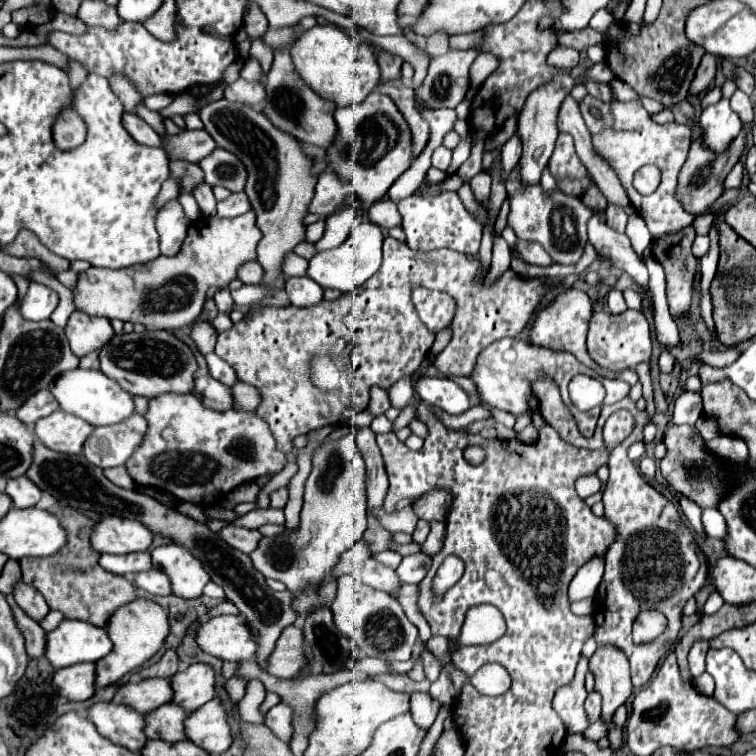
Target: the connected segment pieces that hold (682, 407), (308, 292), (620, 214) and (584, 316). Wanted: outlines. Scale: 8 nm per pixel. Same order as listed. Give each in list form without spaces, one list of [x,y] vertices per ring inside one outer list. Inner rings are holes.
[[[683,392],[673,406],[673,422],[693,426],[701,416],[701,396],[695,392]]]
[[[309,276],[287,280],[287,294],[289,294],[289,300],[293,306],[301,306],[301,308],[315,306],[323,300],[323,292],[325,290]]]
[[[607,204],[605,208],[605,214],[607,214],[607,224],[611,228],[615,228],[617,232],[625,232],[625,224],[627,224],[627,212],[619,206],[619,204]]]
[[[569,288],[565,292],[561,292],[547,308],[543,308],[537,318],[535,318],[535,324],[531,328],[531,342],[533,344],[539,344],[539,346],[545,346],[545,348],[555,348],[555,350],[565,350],[565,352],[571,352],[579,362],[587,364],[589,368],[593,368],[597,374],[601,376],[611,376],[611,378],[621,378],[621,380],[627,380],[629,384],[635,384],[639,380],[637,372],[635,370],[623,370],[619,374],[609,374],[607,370],[599,368],[599,364],[595,364],[591,360],[591,356],[587,354],[587,348],[585,348],[585,336],[587,336],[587,324],[591,320],[591,314],[593,314],[593,304],[589,300],[589,296],[577,288]]]

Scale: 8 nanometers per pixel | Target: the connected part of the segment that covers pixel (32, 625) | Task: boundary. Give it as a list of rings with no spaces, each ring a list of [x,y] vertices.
[[[7,596],[7,602],[13,608],[13,616],[19,624],[19,630],[25,636],[25,644],[27,644],[27,654],[31,658],[43,658],[45,656],[45,648],[47,648],[47,632],[29,616],[25,616],[25,612],[15,604],[15,600],[11,596]]]

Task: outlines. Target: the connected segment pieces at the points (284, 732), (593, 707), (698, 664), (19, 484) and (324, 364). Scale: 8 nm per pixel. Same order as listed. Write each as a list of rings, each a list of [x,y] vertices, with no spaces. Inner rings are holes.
[[[279,702],[277,706],[273,706],[267,712],[267,726],[275,732],[277,738],[281,738],[285,742],[290,742],[291,736],[293,736],[291,720],[293,720],[293,708],[285,702]]]
[[[597,690],[589,692],[589,696],[587,696],[587,700],[585,700],[585,710],[587,710],[587,714],[591,716],[591,722],[599,720],[599,716],[601,716],[601,696],[599,696]]]
[[[697,640],[689,652],[689,670],[693,678],[705,672],[705,656],[709,650],[709,640]]]
[[[27,476],[19,480],[9,480],[5,492],[11,496],[15,508],[31,508],[41,498],[41,490]]]
[[[321,356],[321,358],[313,360],[311,372],[313,372],[315,384],[319,384],[323,390],[339,388],[339,378],[343,372],[335,366],[335,362],[329,356]]]

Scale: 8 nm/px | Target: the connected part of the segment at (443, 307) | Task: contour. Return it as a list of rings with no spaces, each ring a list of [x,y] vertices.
[[[419,286],[413,288],[411,296],[413,296],[413,306],[421,322],[429,330],[439,332],[449,324],[455,310],[455,302],[451,300],[451,296],[439,290],[429,290],[429,288],[419,288]]]

